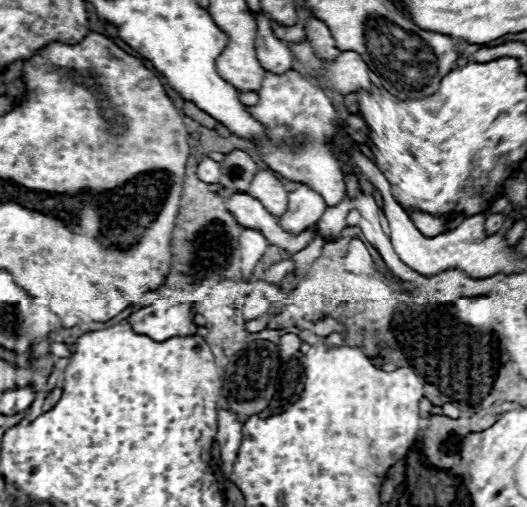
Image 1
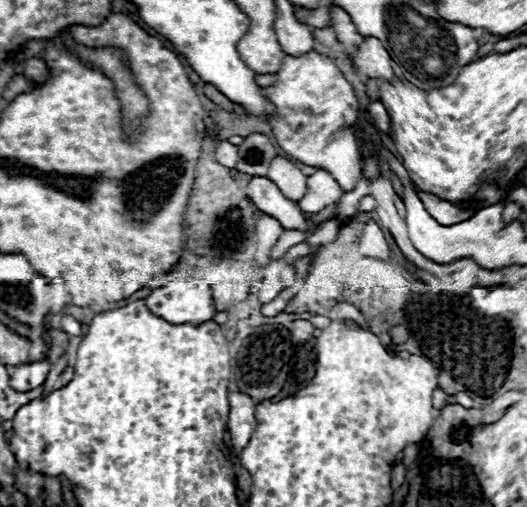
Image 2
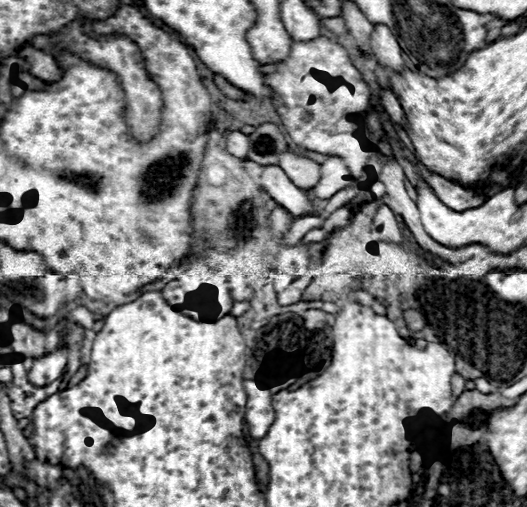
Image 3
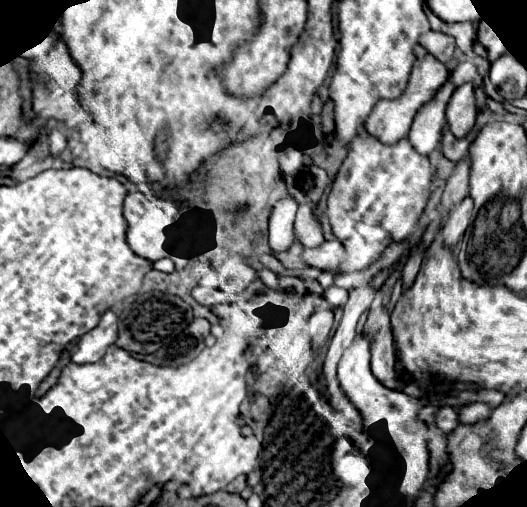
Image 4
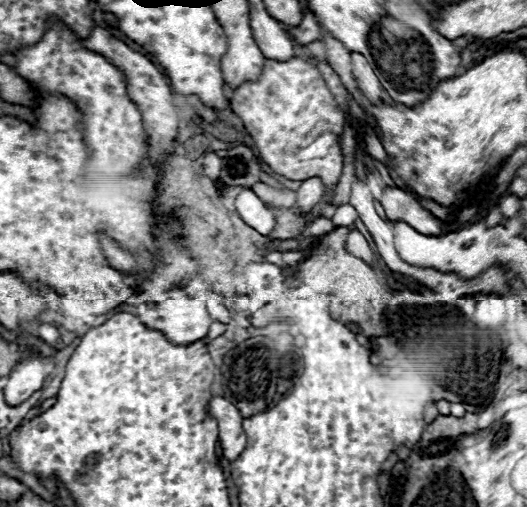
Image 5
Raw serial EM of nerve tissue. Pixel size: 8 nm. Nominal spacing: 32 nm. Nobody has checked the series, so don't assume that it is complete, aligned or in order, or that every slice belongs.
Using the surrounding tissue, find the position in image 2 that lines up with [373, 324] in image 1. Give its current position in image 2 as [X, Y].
[387, 311]

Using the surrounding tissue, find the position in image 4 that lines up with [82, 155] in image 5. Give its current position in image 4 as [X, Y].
[219, 52]

